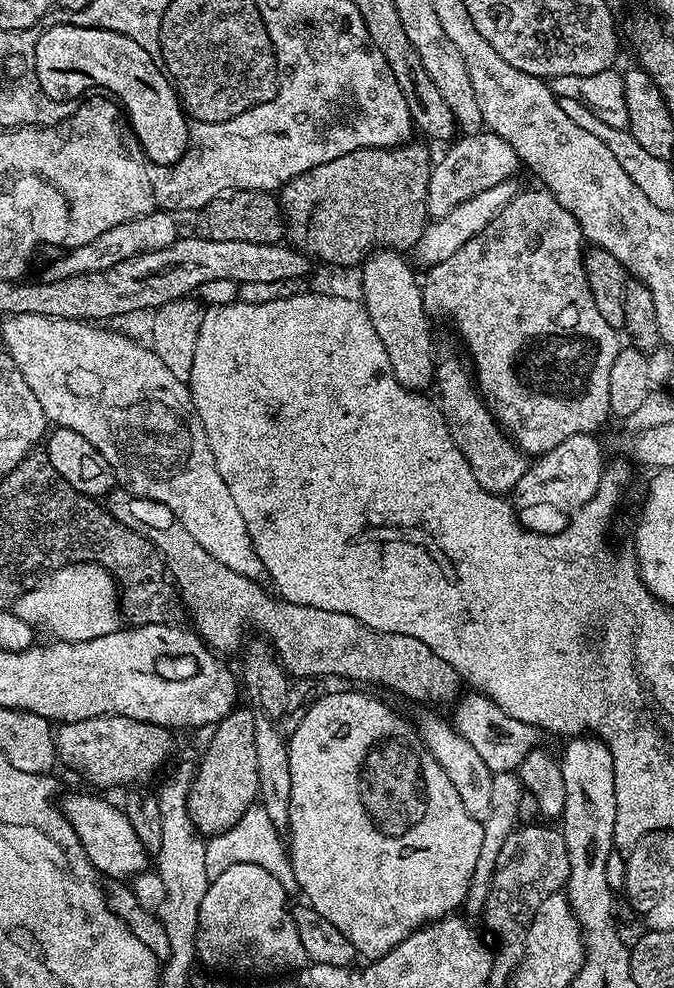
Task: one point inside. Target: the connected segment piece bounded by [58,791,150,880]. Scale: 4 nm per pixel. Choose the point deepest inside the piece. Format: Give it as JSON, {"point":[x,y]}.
{"point":[105,833]}

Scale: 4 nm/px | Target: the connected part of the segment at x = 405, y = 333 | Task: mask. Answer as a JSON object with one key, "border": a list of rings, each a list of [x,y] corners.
{"border":[[[376,250],[364,261],[360,272],[360,284],[364,287],[362,303],[386,346],[386,358],[394,370],[394,378],[403,388],[423,393],[434,384],[437,361],[432,360],[432,332],[428,329],[430,313],[424,308],[421,281],[416,280],[405,257],[395,250]]]}

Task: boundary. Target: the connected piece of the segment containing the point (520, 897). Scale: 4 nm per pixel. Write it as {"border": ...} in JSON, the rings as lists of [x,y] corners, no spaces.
{"border":[[[539,823],[517,827],[515,832],[506,838],[502,854],[498,854],[498,866],[490,882],[490,894],[484,903],[482,921],[488,927],[487,935],[496,939],[494,956],[504,968],[511,969],[514,962],[524,957],[526,934],[538,906],[550,898],[550,894],[565,887],[570,874],[570,861],[566,842],[560,830],[552,826],[540,828]]]}

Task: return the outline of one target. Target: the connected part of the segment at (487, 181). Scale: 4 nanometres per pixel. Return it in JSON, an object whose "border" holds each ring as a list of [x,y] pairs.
{"border":[[[487,130],[474,132],[463,138],[465,140],[457,139],[451,145],[453,148],[432,165],[428,187],[429,217],[450,214],[450,210],[466,202],[466,198],[474,198],[474,194],[482,194],[482,190],[490,190],[490,186],[498,186],[515,177],[518,161],[510,142],[498,138],[498,134]]]}

